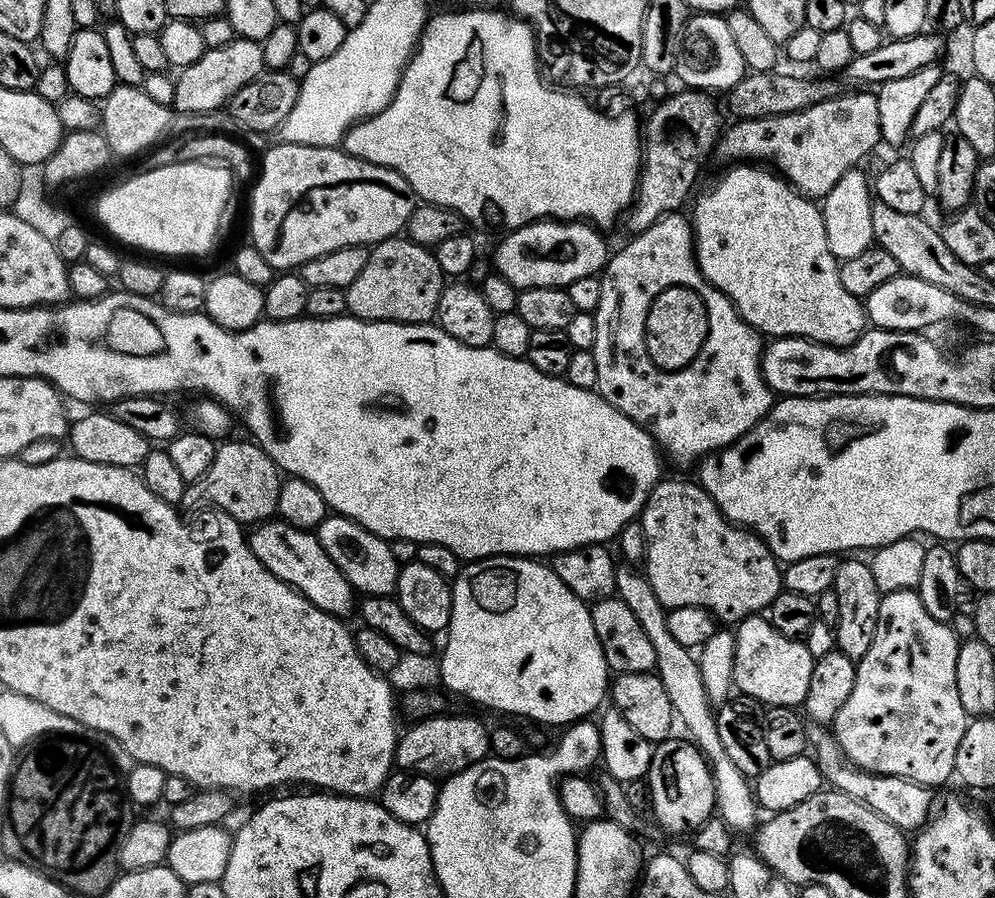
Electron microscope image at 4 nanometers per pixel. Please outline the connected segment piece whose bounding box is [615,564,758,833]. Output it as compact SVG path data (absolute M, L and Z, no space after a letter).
M620 564L616 567L615 584L617 597L626 602L626 606L634 613L642 630L647 638L653 643L656 660L655 671L661 680L668 698L672 704L673 713L688 730L687 735L697 748L703 752L705 759L712 769L712 780L715 782L716 812L722 821L731 831L744 832L751 831L758 822L756 812L758 805L755 799L749 779L738 770L729 754L723 749L722 740L718 735L715 711L711 700L706 694L705 686L702 683L700 663L697 657L685 646L682 646L674 636L672 636L667 626L667 609L658 602L657 595L654 594L647 577L638 574L635 567L628 564Z

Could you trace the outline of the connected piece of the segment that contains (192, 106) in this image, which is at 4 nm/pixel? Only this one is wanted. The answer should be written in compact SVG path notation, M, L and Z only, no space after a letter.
M231 40L226 46L205 50L202 58L190 66L179 69L175 77L176 99L174 108L180 112L212 112L215 108L223 109L242 86L257 80L265 71L262 58L262 43L259 40Z

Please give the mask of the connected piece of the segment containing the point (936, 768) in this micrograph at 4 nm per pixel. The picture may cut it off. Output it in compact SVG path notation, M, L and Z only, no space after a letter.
M911 588L881 595L874 642L857 663L854 690L850 690L850 698L846 698L830 725L842 754L855 768L929 786L953 779L954 754L958 754L970 717L962 710L962 698L958 698L956 671L961 641L956 640L952 627L951 623L943 624L938 618L930 618L926 606L922 606L922 598Z

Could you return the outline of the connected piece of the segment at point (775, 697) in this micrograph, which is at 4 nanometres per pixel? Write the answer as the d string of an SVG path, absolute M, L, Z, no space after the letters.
M763 615L747 616L734 628L736 645L734 646L734 668L732 670L732 683L737 693L752 696L765 706L777 708L796 708L803 705L806 690L810 687L810 674L814 658L810 654L804 640L791 640L786 634L778 634L774 626Z

